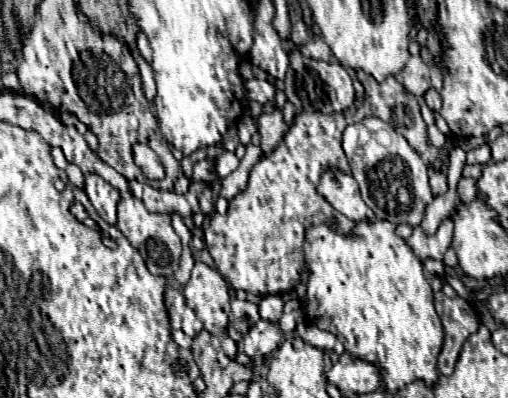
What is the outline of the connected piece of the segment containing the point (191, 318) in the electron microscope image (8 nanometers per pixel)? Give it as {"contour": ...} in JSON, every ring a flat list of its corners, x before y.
{"contour":[[190,308,184,312,184,318,182,318,182,330,184,330,188,336,196,336,196,332,202,330,200,320,196,318,196,314,194,314]]}

